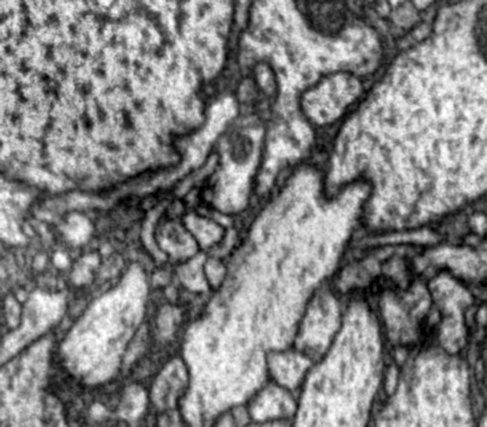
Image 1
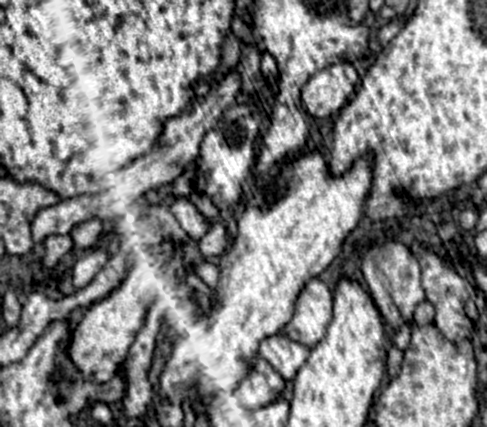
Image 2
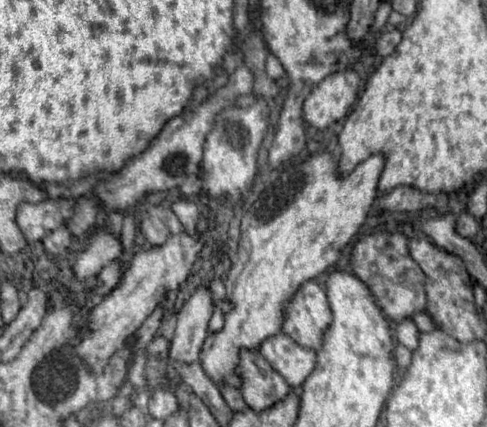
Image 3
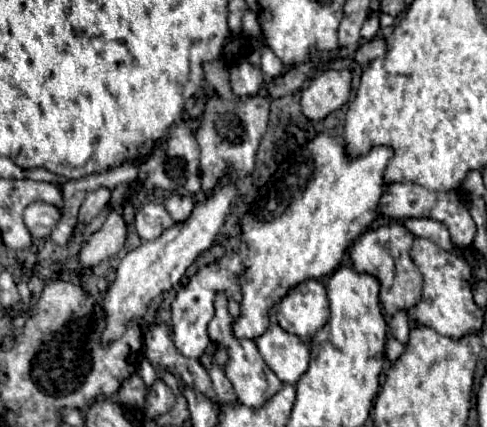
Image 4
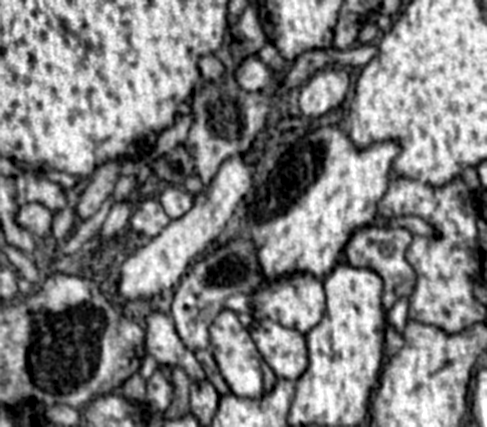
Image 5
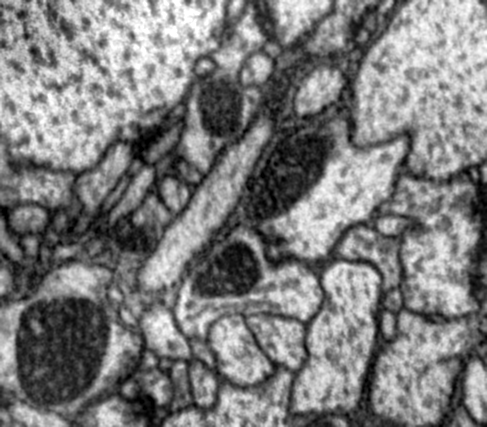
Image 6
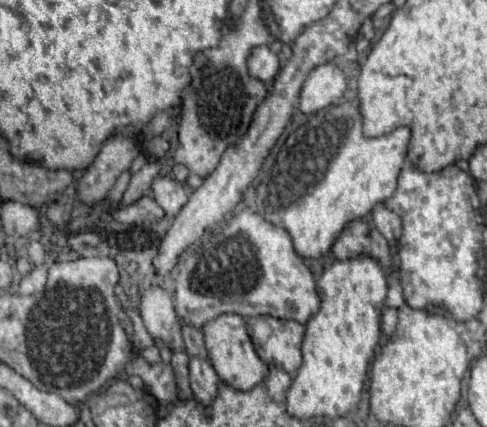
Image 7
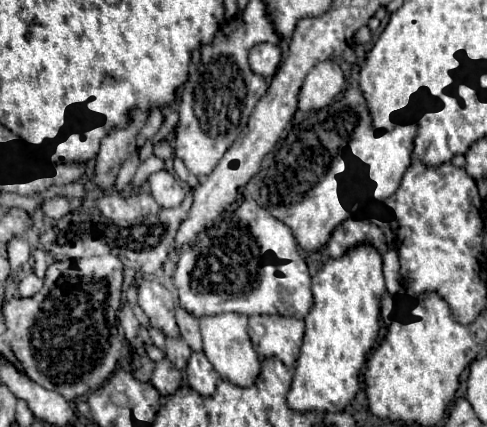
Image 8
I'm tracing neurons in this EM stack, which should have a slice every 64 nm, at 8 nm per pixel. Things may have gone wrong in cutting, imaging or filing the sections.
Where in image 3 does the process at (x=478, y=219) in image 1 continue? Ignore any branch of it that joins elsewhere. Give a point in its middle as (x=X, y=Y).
(x=467, y=226)

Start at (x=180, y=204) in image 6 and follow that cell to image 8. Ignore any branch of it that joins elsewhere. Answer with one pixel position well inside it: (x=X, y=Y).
(x=165, y=189)

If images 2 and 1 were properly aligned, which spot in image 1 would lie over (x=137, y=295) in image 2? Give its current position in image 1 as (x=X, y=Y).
(x=135, y=287)

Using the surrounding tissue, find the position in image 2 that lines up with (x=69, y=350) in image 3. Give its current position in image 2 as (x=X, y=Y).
(x=74, y=350)

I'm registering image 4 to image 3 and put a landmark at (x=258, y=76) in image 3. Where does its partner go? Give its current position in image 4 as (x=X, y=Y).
(x=256, y=77)

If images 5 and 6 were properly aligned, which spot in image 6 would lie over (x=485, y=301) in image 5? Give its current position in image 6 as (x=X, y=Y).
(x=478, y=298)

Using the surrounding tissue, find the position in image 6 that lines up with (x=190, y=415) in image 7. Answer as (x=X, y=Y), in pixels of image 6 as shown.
(x=190, y=412)

